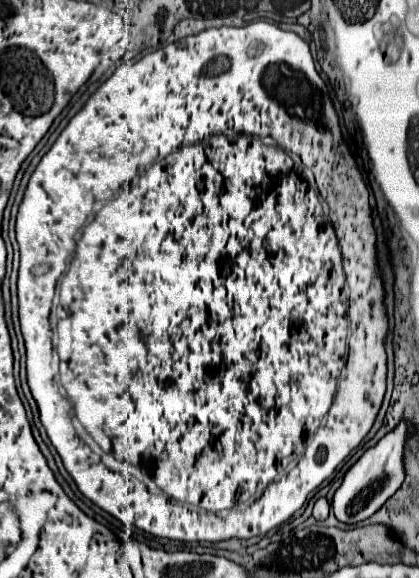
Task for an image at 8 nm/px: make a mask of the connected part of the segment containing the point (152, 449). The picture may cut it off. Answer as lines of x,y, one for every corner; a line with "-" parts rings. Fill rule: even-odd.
259,20
259,22
251,22
247,26
241,28
229,28
229,26
221,26
221,28
209,28
203,30
199,34
187,36
179,42
173,42
169,46
165,46
163,50
151,52
147,56
143,56
139,62
135,64
121,64
115,74
103,82
93,94
91,98
85,102
85,106
69,120
69,124
65,126
65,130
59,134
59,138
55,140
55,144
51,146
51,150
41,158
39,166
35,168
29,186
25,190
23,202
18,208
17,212
17,242
19,244
19,252
21,252
21,266
19,266
18,280
19,286
19,322
21,322
21,332
25,338
25,348
27,348
27,380
31,384
31,394
39,406
39,416
41,416
41,424
47,430
47,436
51,440
51,444
55,446
57,454
63,460
63,466
67,468
67,472
71,474
71,478
75,480
75,484
79,486
79,490
91,500
95,502
99,508
103,508
105,512
109,512
111,516
119,518
125,526
137,526
153,536
159,538
169,538
169,540
179,540
183,542
219,542
222,540
229,540
229,538
251,538
251,536
263,536
267,534
271,528
287,522
309,498
309,494
313,490
317,490
321,486
321,482
325,478
329,478
335,468
349,456
349,452
359,446
359,442
367,436
367,432
371,430
375,416
379,412
379,406
383,402
383,394
385,394
385,376
387,376
387,354
383,348
383,338
387,334
387,316
385,316
385,308
383,308
383,284
381,278
377,276
375,270
375,258
373,258
373,246
375,246
375,230
373,230
373,222
371,222
371,208
369,208
369,190
361,178
361,172
357,170
355,158
349,154
347,148
341,148
341,130
339,130
339,118
337,112
333,108
333,102
329,98
327,92
327,84
323,82
323,78
319,76
319,72
315,72
315,62
313,56
309,52
309,44
303,42
295,32
285,32
279,26
-
261,138
273,138
277,146
265,146
261,142
-
291,154
297,154
301,158
301,164
305,168
309,168
313,172
313,178
305,178
301,172
297,172
295,162
291,158
-
323,202
329,206
329,212
323,212
-
51,324
55,327
58,339
51,339
-
86,431
95,438
95,442
105,450
105,452
113,452
115,458
123,458
124,461
118,461
118,470
109,470
103,462
101,457
96,452
93,452
87,444
81,442
81,434
-
132,463
143,466
151,478
155,480
155,484
165,492
161,496
157,494
149,494
149,490
145,488
142,481
134,477
134,473
138,473
138,469
132,469

